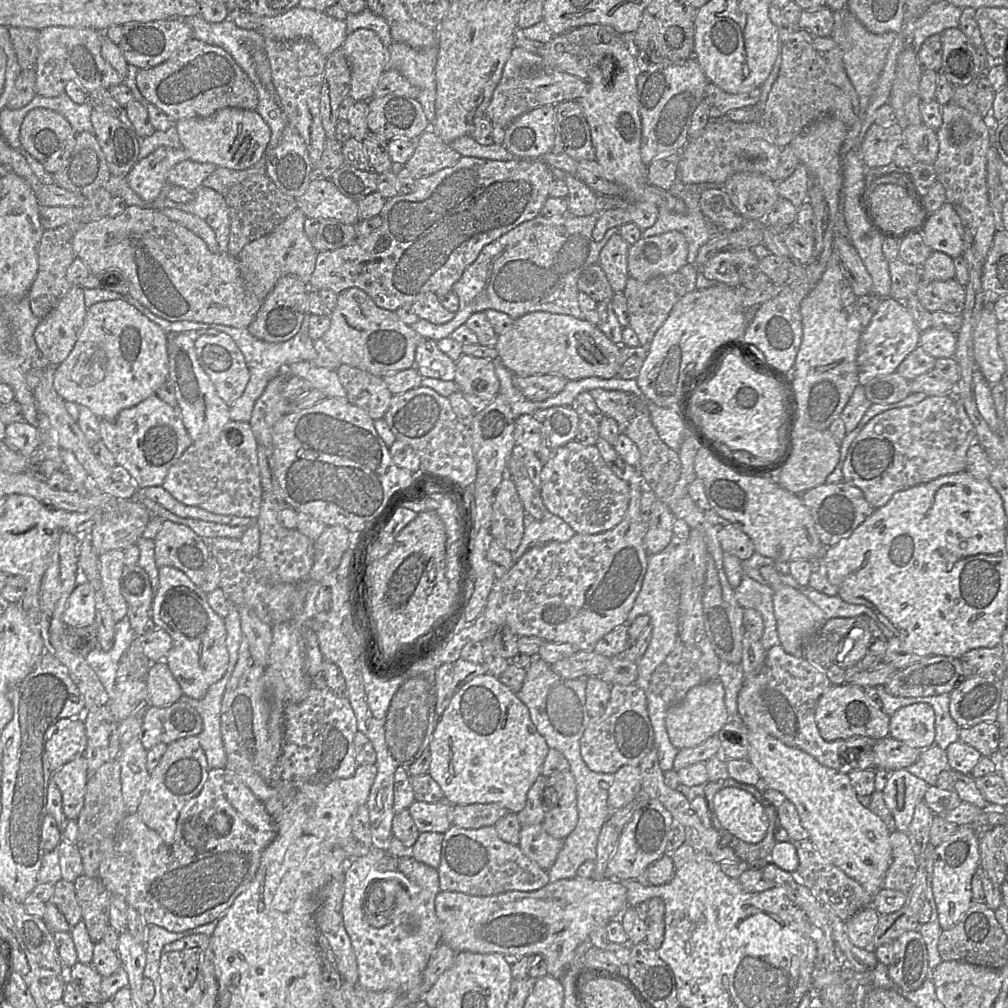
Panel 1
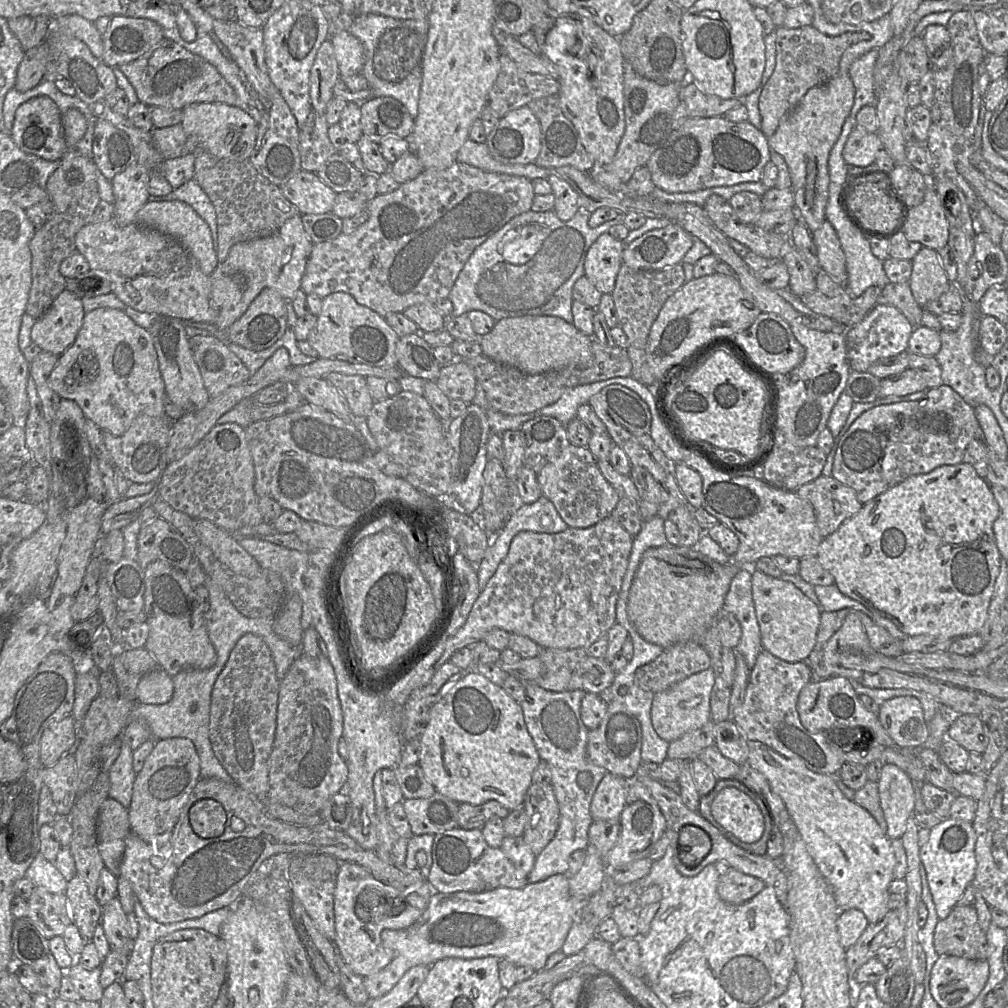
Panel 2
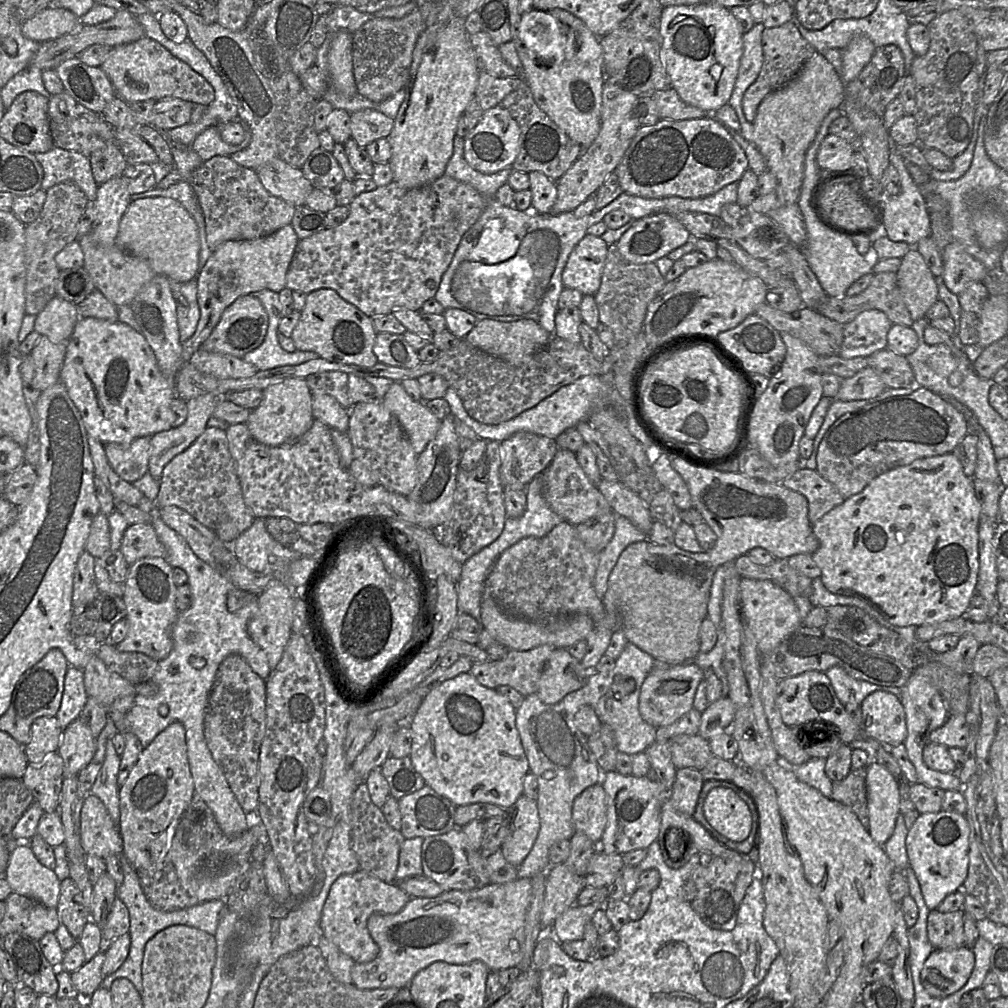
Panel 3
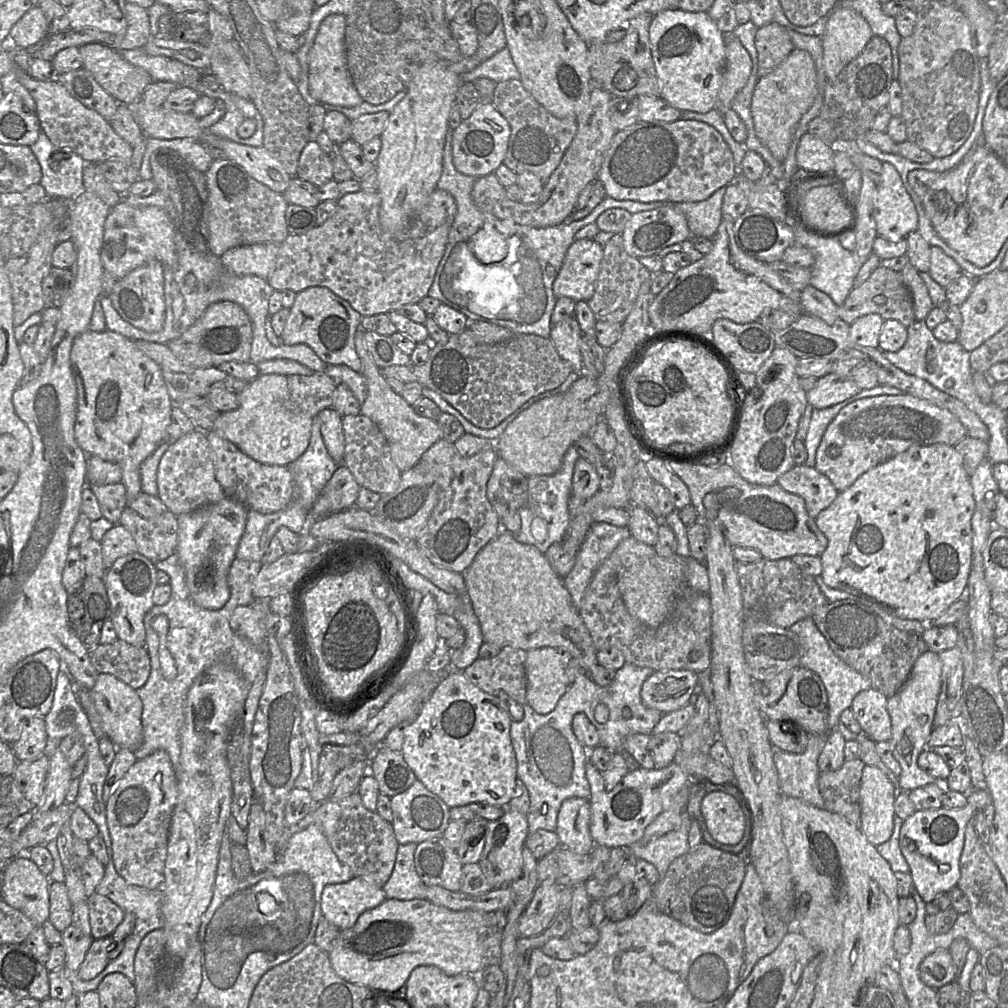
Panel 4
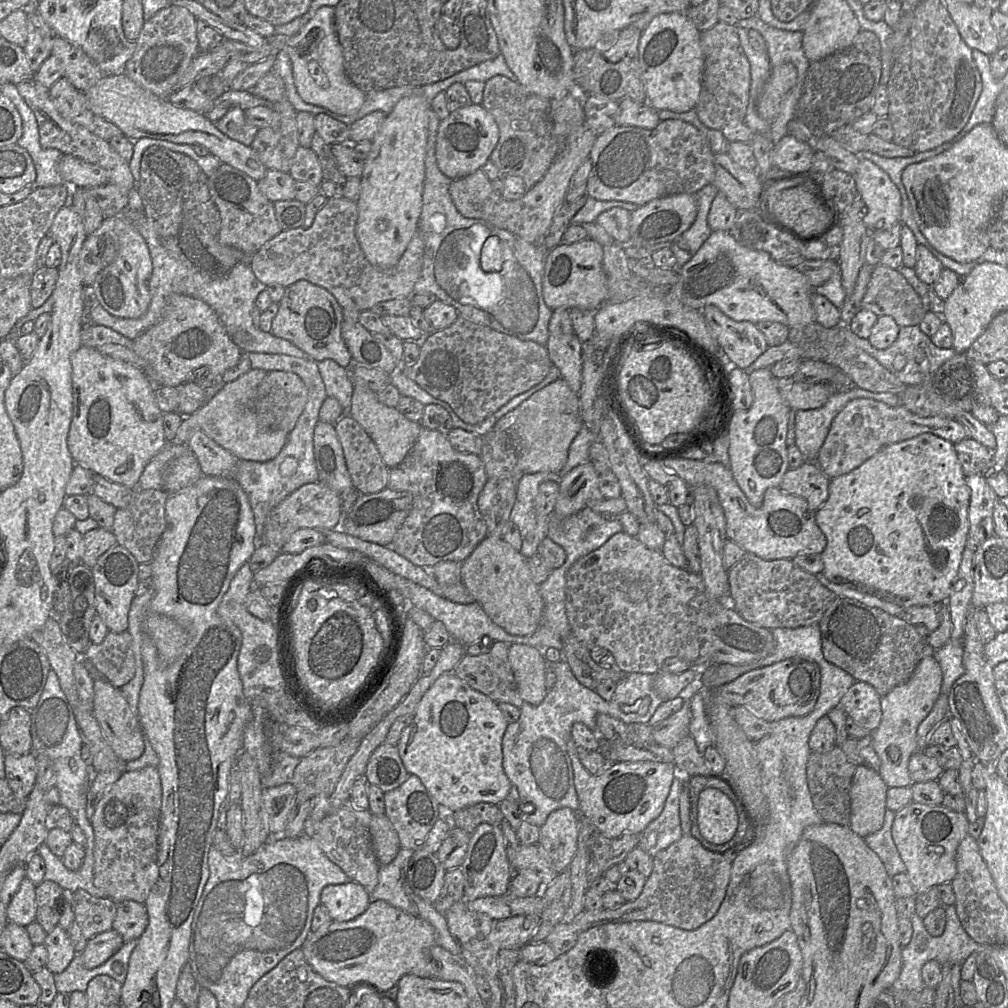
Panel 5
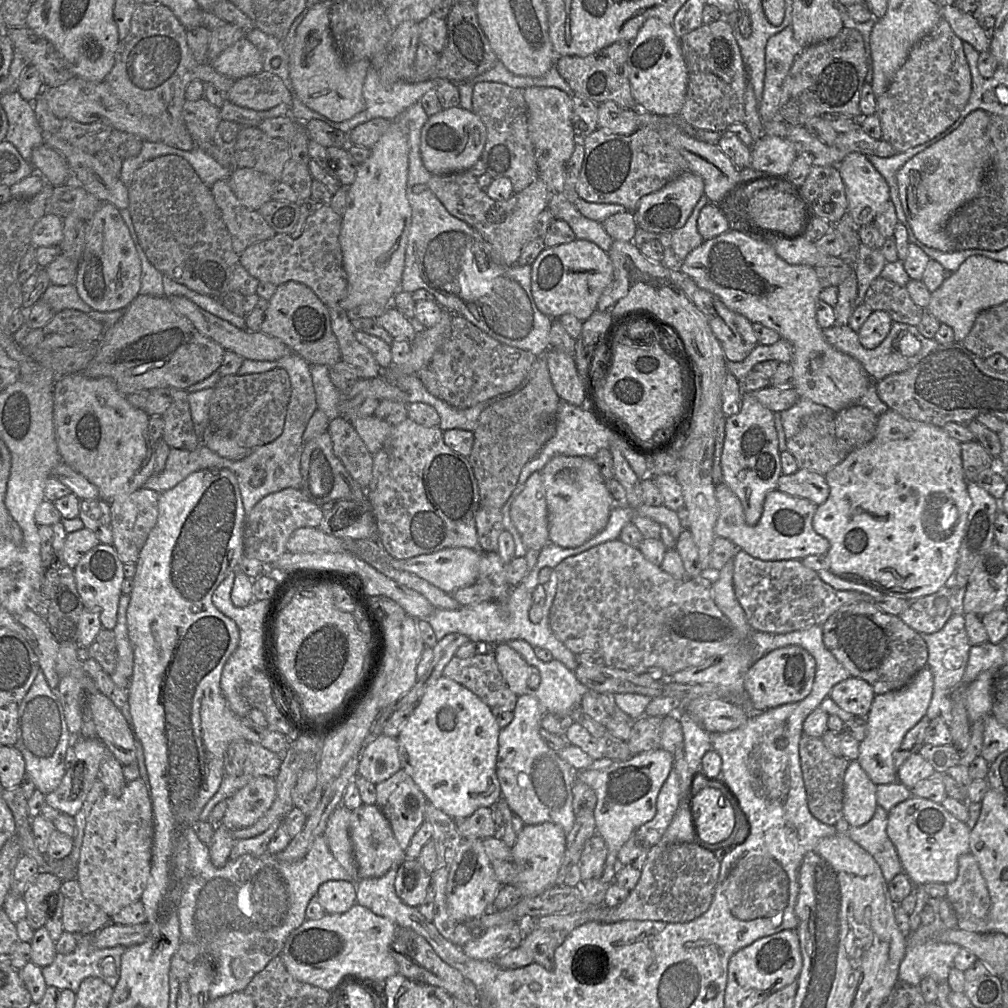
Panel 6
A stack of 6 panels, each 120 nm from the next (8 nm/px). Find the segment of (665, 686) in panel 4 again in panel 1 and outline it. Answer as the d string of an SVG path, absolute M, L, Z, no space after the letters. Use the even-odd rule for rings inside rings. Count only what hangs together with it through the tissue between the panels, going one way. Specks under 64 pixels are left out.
M718 677L691 688L679 704L667 709L665 725L670 742L678 749L691 748L698 746L708 738L715 736L726 723L733 720L726 710L724 697L724 687Z

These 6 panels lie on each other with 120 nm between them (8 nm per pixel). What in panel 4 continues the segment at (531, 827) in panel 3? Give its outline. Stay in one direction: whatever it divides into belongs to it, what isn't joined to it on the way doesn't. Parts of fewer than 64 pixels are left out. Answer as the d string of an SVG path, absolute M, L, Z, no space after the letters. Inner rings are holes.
M506 809L504 815L496 821L488 821L485 830L485 844L478 861L480 868L486 876L489 883L494 889L509 886L516 881L522 873L522 850L529 833L529 827L526 814L522 814L516 810Z

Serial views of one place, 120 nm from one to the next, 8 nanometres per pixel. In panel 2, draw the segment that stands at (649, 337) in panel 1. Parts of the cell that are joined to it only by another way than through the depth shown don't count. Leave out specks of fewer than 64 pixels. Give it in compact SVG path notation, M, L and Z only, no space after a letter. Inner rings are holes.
M622 264L616 277L614 290L611 295L614 300L620 327L628 339L626 348L631 360L636 378L641 378L641 365L647 346L652 324L665 301L686 283L683 264L677 267L667 267L660 270L632 269Z

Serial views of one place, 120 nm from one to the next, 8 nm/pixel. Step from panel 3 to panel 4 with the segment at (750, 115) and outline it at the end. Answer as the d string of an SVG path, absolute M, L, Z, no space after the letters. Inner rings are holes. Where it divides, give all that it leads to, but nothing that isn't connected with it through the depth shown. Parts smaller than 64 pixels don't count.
M776 22L758 28L754 39L758 80L772 72L795 49L787 29Z

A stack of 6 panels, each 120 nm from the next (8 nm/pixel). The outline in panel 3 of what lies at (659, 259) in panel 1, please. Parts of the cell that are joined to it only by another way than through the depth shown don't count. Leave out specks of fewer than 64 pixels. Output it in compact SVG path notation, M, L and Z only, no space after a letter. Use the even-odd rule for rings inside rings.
M656 213L634 220L617 242L620 254L630 263L655 263L693 237L673 215Z

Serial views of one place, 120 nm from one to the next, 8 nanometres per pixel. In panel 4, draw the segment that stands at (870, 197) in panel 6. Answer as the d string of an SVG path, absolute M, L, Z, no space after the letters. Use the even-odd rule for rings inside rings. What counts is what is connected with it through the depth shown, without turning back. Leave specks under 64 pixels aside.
M888 162L882 163L882 179L880 184L877 185L874 219L877 234L891 241L906 238L908 233L917 230L918 227L918 213L915 204L906 191L900 174Z

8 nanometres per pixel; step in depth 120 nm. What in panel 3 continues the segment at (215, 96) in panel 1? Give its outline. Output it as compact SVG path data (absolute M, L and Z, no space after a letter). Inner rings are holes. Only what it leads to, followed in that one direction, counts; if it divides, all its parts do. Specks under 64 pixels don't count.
M143 37L128 45L112 47L100 68L109 78L116 95L128 104L174 97L193 104L209 105L215 97L214 89L205 77L151 38Z

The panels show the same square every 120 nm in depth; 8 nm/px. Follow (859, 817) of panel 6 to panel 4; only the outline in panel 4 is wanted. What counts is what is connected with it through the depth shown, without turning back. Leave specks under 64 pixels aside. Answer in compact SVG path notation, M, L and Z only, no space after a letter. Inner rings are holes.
M865 765L860 781L860 830L878 846L890 839L894 829L894 785L877 767Z

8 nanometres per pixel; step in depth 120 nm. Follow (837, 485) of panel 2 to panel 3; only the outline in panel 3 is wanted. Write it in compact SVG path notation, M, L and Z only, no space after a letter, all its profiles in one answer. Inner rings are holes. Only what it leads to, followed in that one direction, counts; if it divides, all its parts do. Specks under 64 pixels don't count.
M799 468L781 484L807 498L808 517L812 525L845 500L838 489L816 470Z

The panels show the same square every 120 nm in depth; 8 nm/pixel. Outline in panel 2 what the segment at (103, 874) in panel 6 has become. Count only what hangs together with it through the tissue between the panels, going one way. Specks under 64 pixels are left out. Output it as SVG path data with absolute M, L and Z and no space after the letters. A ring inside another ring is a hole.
M172 737L156 740L133 784L128 807L131 832L166 854L163 846L169 845L169 842L173 844L172 833L175 831L181 809L200 778L199 756L190 739Z

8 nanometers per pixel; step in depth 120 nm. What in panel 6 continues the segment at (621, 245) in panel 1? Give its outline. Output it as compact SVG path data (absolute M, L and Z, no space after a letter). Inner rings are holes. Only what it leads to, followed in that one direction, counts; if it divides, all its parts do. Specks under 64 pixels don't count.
M575 239L545 248L531 264L531 292L537 308L552 319L572 314L581 321L597 310L598 301L614 280L614 268L606 251L595 243Z

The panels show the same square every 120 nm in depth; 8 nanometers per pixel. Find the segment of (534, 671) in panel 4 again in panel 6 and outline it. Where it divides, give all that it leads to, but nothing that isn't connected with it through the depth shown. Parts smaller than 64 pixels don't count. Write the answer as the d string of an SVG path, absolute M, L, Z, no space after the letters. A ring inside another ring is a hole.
M507 643L494 645L494 655L503 678L517 696L531 692L528 686L530 675L537 670Z

